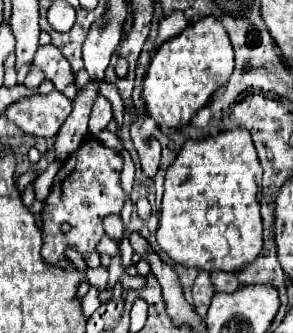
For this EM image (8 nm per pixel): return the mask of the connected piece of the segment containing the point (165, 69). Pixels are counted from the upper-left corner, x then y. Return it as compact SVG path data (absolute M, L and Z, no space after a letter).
M212 16L190 24L184 32L164 42L150 62L142 92L148 114L156 120L160 128L186 126L192 116L208 104L210 96L228 82L232 70L234 50L224 26Z

